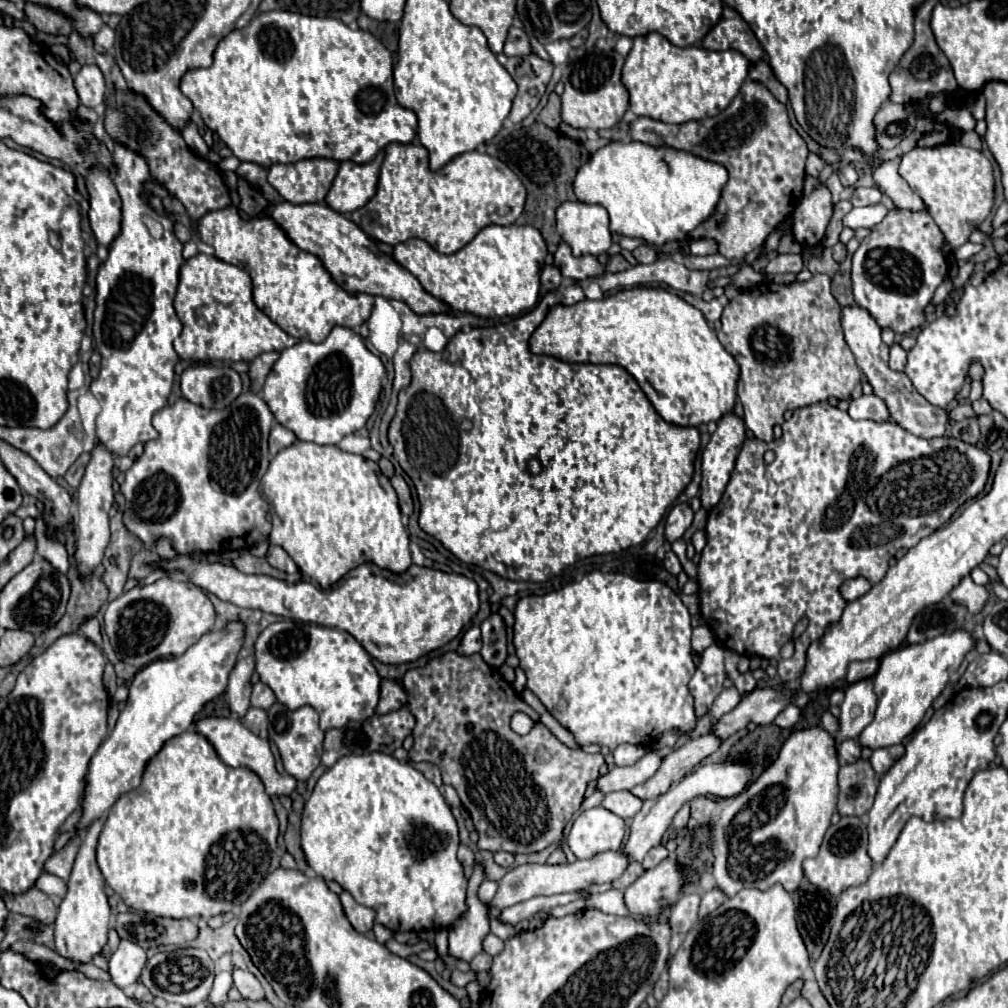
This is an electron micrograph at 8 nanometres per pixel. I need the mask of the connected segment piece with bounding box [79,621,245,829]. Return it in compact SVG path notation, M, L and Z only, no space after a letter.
M229 621L221 631L205 633L183 655L153 661L135 675L129 687L127 705L121 711L113 733L103 741L91 759L79 829L85 829L95 819L107 815L121 793L137 789L149 761L161 751L161 747L171 737L187 731L193 717L205 703L225 693L229 673L235 669L237 655L243 645L243 637L245 623Z

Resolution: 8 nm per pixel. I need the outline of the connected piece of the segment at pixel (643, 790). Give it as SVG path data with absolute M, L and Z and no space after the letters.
M707 731L705 735L691 739L689 743L685 743L683 747L667 755L663 759L661 769L649 781L633 787L631 793L643 801L663 795L673 783L681 781L681 777L691 773L695 765L699 765L705 757L715 753L719 745L721 745L721 739L713 731Z

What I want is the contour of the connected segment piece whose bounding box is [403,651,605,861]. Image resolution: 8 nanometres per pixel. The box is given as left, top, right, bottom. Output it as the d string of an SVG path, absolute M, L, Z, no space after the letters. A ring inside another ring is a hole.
M449 651L443 657L429 661L425 667L411 669L403 677L403 689L409 697L409 709L417 719L413 729L415 745L409 751L409 757L413 761L431 761L439 767L443 783L457 789L477 827L479 849L529 855L539 853L549 845L559 845L567 859L575 861L563 839L563 831L573 813L581 807L585 789L599 779L599 767L605 763L603 755L565 747L541 723L535 723L527 735L517 735L509 725L513 713L527 713L533 721L537 721L537 713L519 697L513 685L507 683L497 669L483 661L479 653L459 655ZM429 745L435 745L433 753L429 753Z

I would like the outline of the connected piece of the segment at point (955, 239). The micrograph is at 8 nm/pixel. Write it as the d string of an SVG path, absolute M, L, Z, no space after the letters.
M963 145L915 147L901 157L899 175L923 199L951 249L961 247L993 207L993 167L985 155Z

